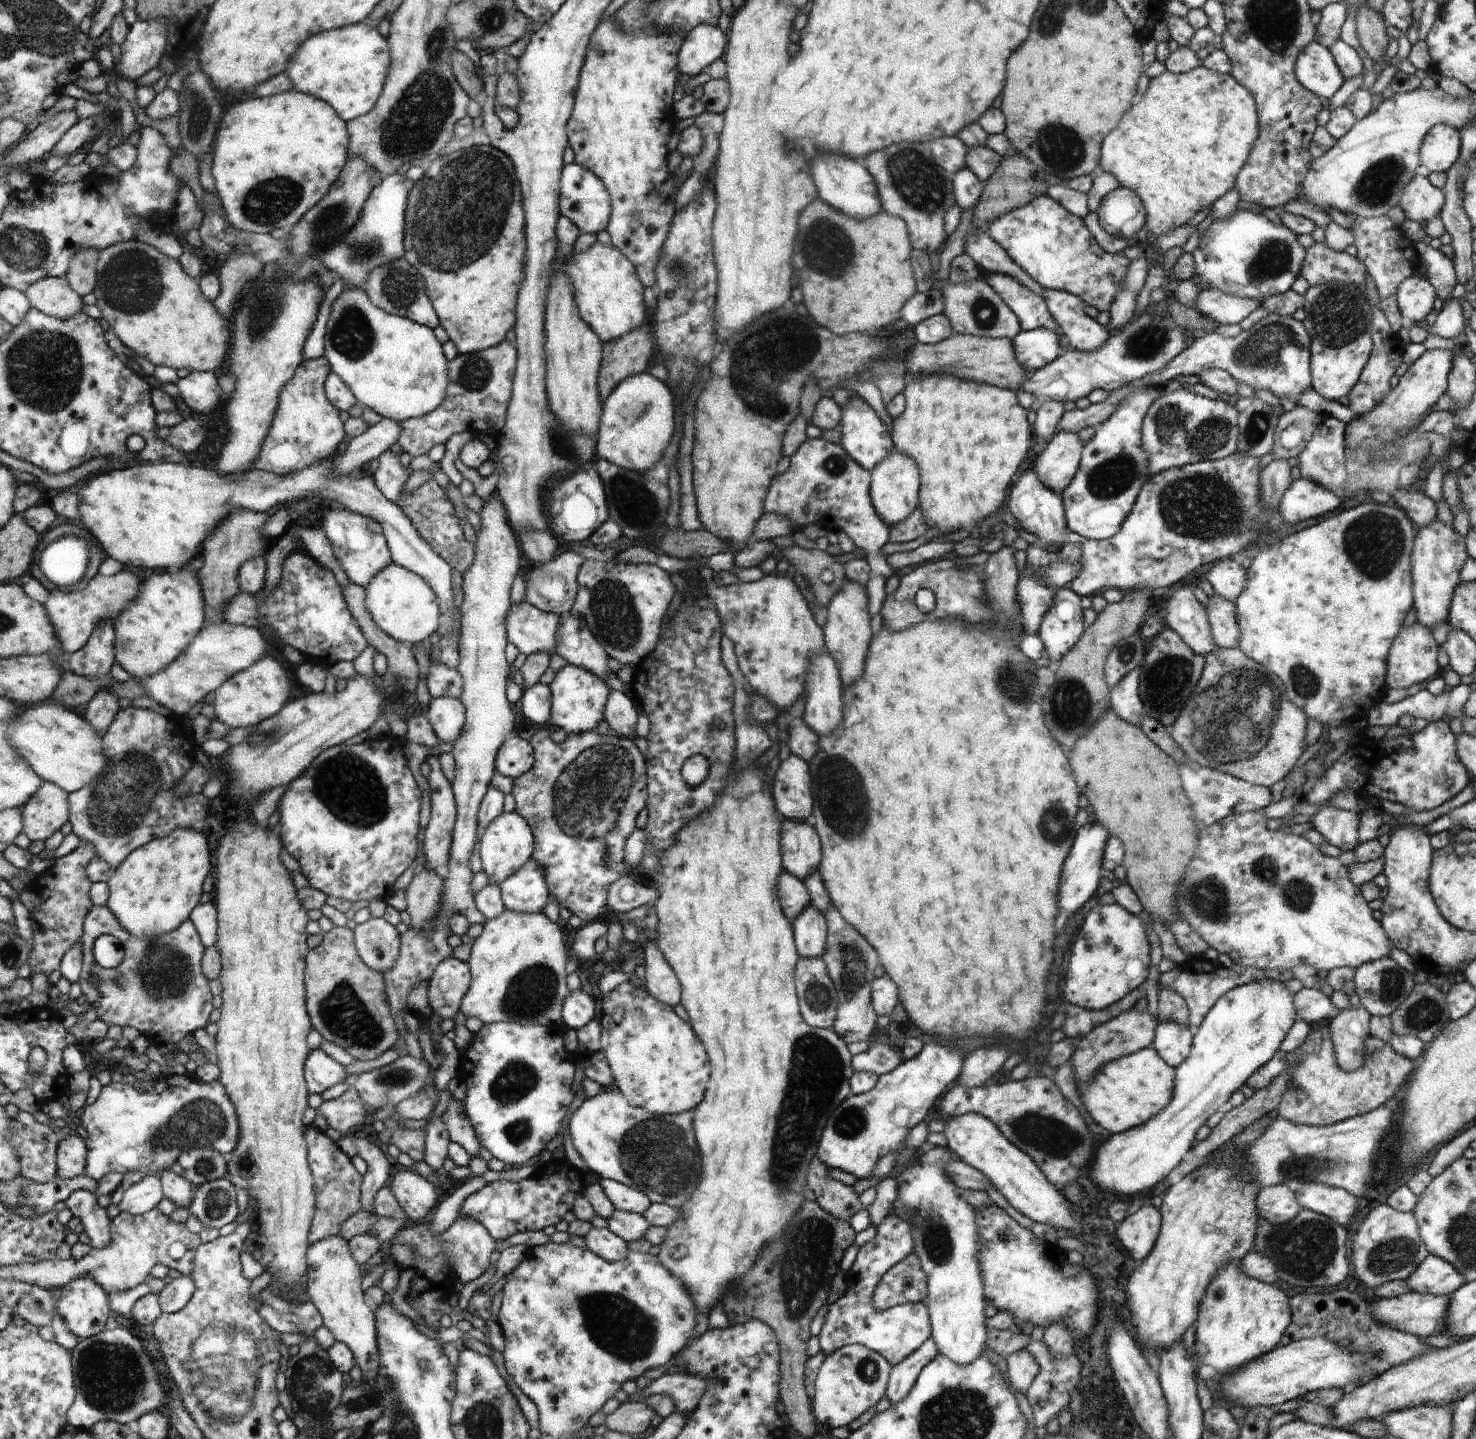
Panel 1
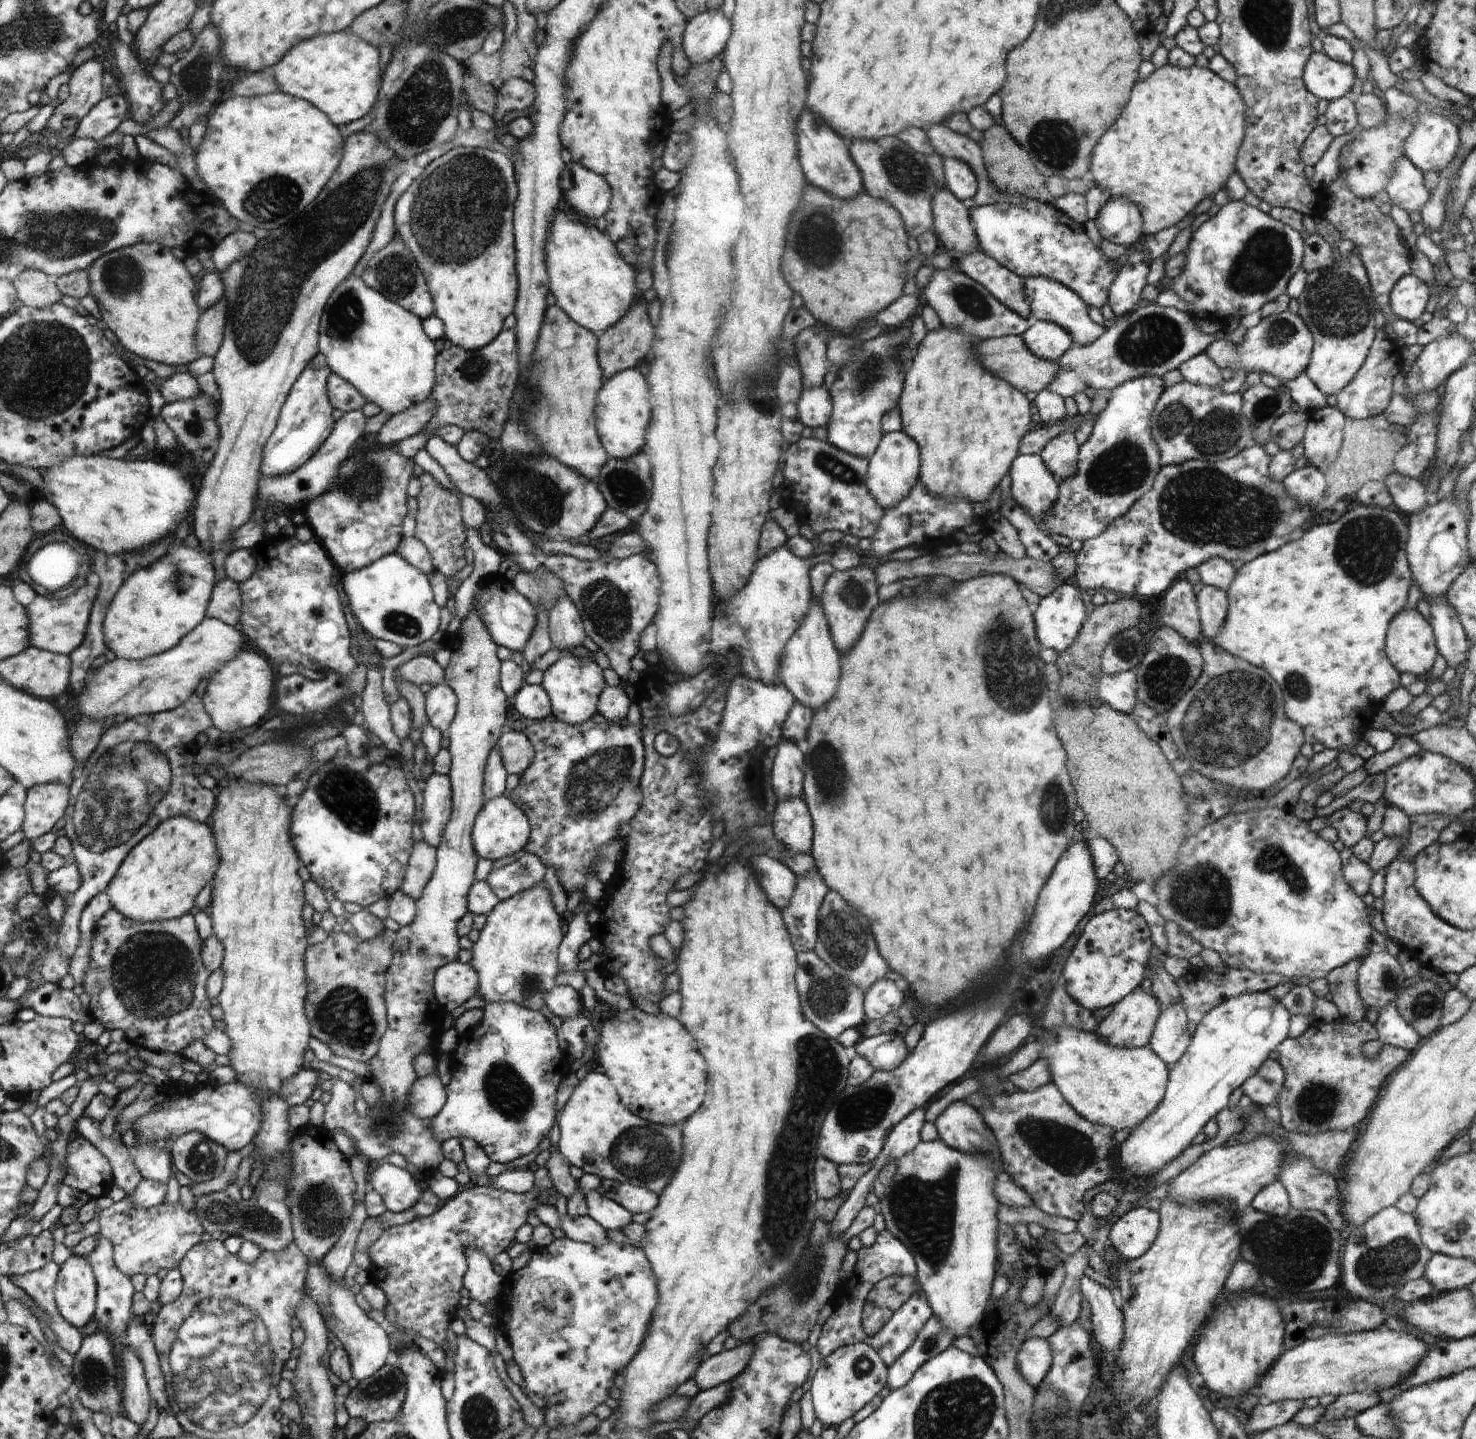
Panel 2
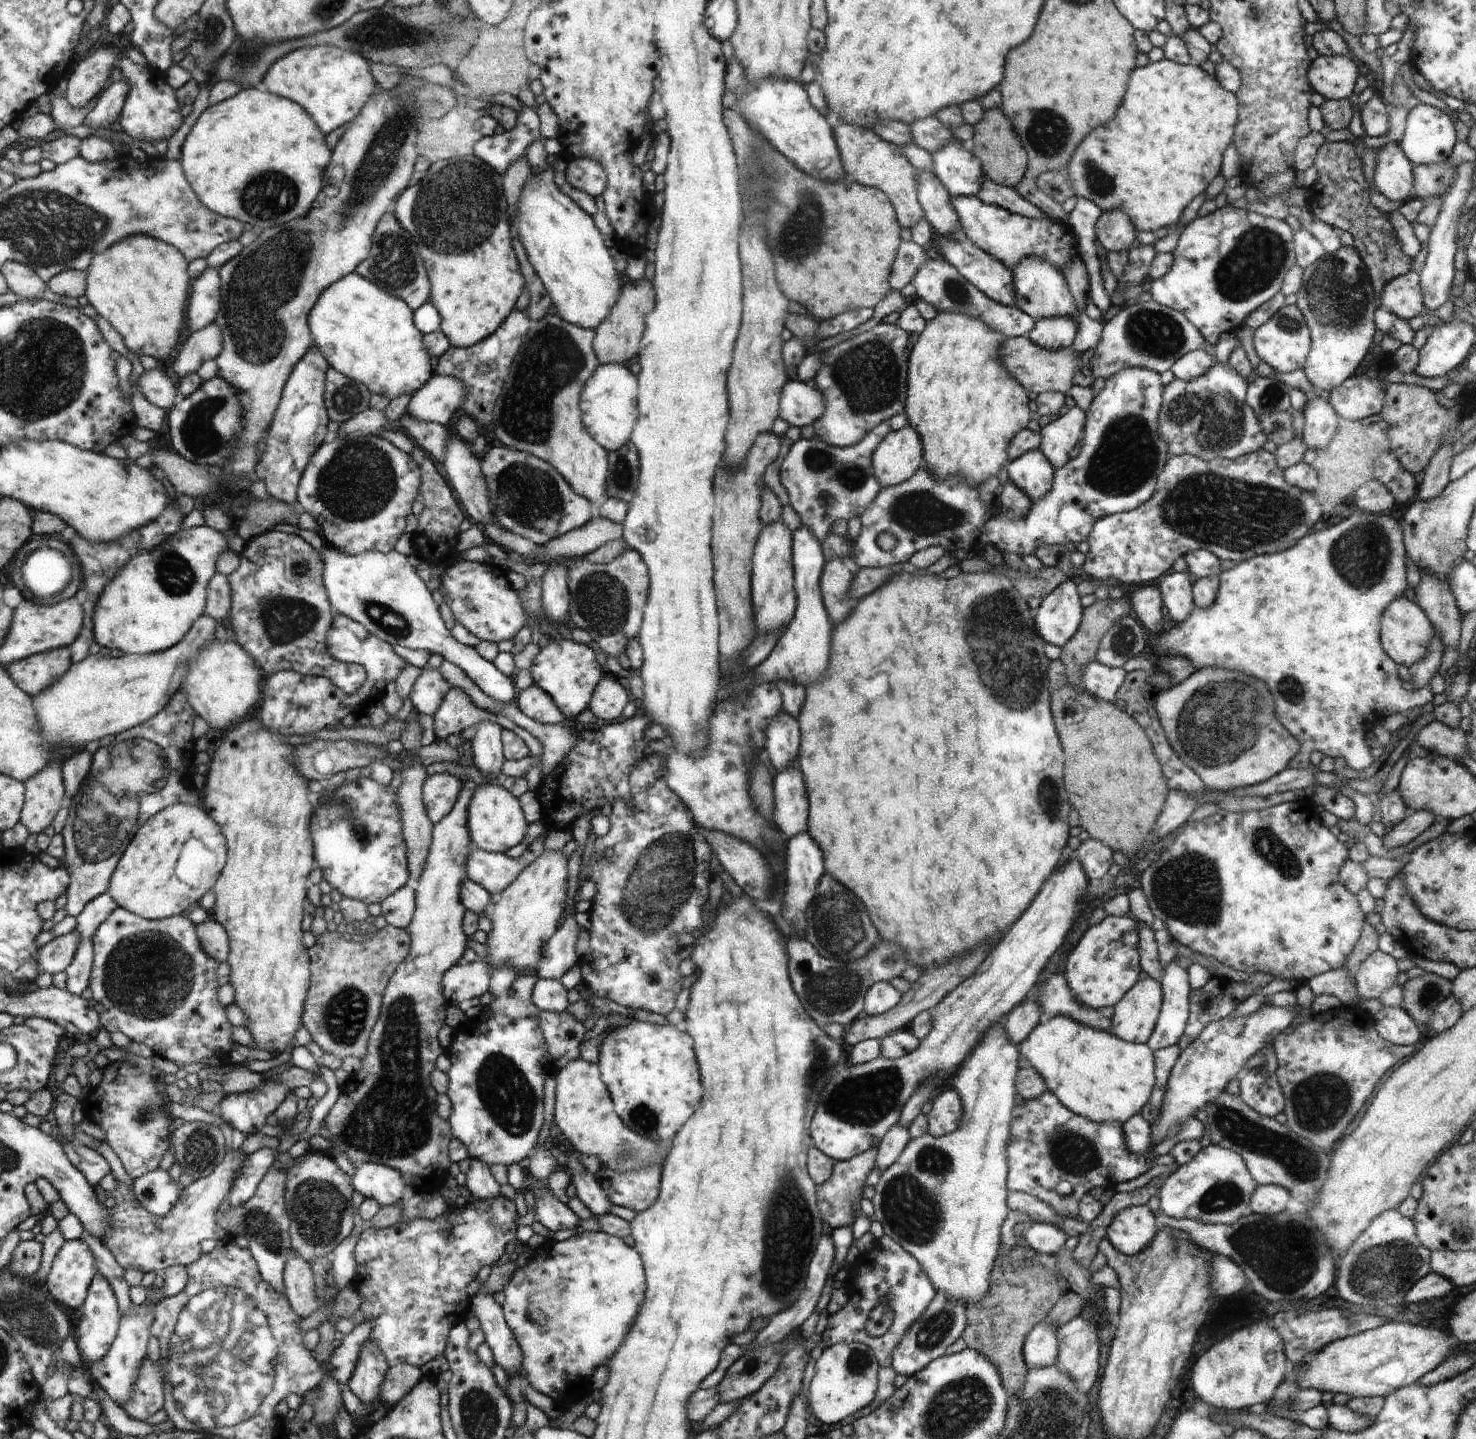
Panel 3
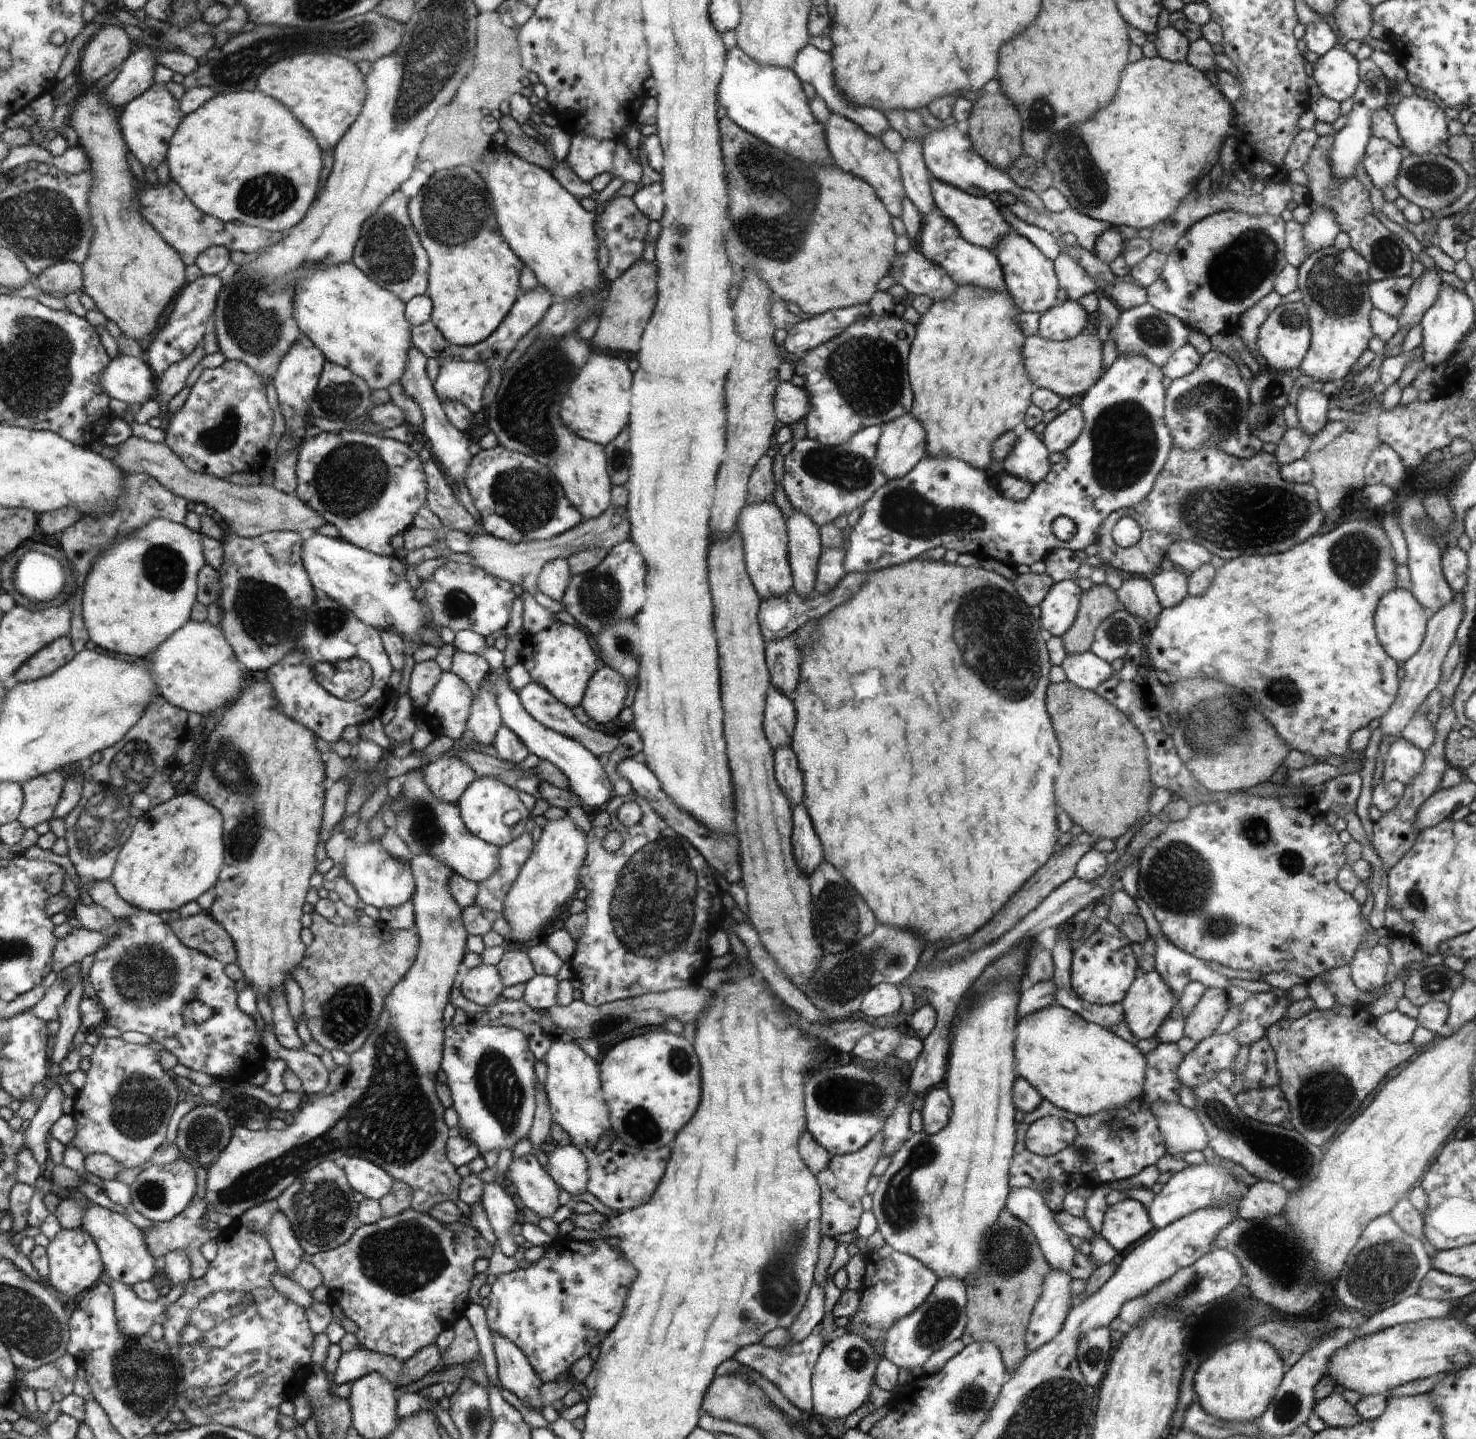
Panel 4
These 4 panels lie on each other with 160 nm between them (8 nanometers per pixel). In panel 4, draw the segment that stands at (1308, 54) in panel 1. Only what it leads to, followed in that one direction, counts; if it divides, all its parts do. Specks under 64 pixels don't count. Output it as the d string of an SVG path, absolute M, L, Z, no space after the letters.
M1342 46L1332 48L1320 57L1314 65L1310 82L1320 88L1324 97L1342 103L1356 93L1358 84L1360 84L1359 62L1354 55L1347 52Z

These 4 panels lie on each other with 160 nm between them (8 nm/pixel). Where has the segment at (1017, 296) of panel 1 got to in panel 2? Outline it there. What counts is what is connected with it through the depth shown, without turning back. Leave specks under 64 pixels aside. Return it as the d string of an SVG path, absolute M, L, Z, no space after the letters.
M978 250L958 258L959 270L984 285L998 301L1018 316L1032 321L1032 304L1026 294L1024 279L999 261Z

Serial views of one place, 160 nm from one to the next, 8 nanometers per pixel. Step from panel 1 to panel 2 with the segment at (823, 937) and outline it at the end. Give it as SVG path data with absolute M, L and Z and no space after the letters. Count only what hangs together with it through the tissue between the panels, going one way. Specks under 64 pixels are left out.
M817 870L812 875L798 877L797 890L791 897L789 906L782 910L786 912L786 924L790 924L790 936L794 936L794 948L798 948L798 953L812 951L816 946L820 928L819 912L828 892L829 887Z

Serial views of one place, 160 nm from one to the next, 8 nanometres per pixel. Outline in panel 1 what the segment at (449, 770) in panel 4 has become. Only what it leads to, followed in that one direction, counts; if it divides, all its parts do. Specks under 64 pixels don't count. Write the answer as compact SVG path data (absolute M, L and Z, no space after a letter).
M428 755L425 758L431 766L427 780L431 793L431 816L428 825L423 829L425 868L436 872L444 868L451 858L451 844L456 818L456 796L452 794L450 782L440 770L438 756Z

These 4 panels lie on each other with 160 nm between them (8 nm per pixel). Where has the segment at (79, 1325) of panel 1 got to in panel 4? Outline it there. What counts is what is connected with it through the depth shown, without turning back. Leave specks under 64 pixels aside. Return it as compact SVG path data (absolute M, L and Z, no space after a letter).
M86 1228L63 1229L58 1234L58 1238L49 1244L47 1250L49 1251L52 1272L52 1278L48 1283L60 1290L65 1301L86 1293L86 1290L94 1289L105 1274L106 1268L102 1250L98 1246L96 1238Z

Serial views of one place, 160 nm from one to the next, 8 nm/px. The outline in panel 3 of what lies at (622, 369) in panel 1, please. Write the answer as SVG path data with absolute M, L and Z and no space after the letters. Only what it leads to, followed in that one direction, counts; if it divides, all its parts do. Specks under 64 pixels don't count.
M646 278L637 282L628 279L618 303L611 309L610 316L594 330L596 338L593 340L593 348L600 364L624 365L624 362L632 360L636 354L639 354L638 345L643 338L642 334L645 334L644 324L649 312L654 310L654 302L657 302L654 300L654 291L652 283Z

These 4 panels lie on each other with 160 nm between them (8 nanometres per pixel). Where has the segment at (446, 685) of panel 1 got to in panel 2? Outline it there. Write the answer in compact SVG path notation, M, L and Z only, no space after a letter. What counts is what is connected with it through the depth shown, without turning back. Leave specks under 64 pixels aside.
M418 655L396 669L396 675L404 677L415 685L445 684L445 670L431 656Z

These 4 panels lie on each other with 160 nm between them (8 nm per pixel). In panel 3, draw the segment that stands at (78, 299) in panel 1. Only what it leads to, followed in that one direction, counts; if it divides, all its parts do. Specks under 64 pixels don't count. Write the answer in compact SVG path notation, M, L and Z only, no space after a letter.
M18 261L6 263L1 270L8 279L12 292L18 294L22 300L36 301L43 298L47 283L33 267Z

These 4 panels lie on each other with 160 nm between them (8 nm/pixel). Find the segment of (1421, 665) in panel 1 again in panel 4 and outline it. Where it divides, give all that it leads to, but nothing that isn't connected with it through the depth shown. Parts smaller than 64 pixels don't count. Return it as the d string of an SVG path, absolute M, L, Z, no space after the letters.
M1394 588L1378 600L1378 607L1374 612L1374 628L1378 643L1393 660L1409 660L1418 653L1424 641L1428 620L1429 613L1416 601L1410 591Z

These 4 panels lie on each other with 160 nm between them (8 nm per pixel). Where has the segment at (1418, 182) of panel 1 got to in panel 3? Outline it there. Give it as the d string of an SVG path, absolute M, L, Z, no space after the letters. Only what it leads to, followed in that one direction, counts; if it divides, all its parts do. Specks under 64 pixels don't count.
M1389 142L1376 152L1375 188L1388 200L1408 201L1412 198L1412 163L1401 146Z

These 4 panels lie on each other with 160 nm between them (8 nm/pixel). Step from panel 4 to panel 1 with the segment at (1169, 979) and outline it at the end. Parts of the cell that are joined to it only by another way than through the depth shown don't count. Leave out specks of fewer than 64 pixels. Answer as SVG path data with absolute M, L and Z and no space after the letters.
M1160 1022L1155 1028L1153 1048L1171 1067L1180 1066L1189 1055L1193 1029L1177 1022Z

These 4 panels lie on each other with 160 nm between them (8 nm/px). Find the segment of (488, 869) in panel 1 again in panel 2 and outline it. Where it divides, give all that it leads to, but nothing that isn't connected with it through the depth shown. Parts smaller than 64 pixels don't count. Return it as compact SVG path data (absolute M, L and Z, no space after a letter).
M502 795L484 802L483 810L475 821L472 835L478 858L488 858L494 862L498 858L504 858L504 856L510 856L522 850L532 836L532 825L528 824L525 811L520 810L511 798Z

